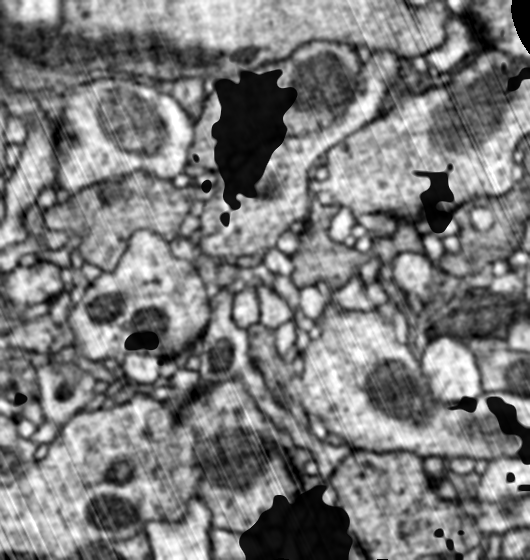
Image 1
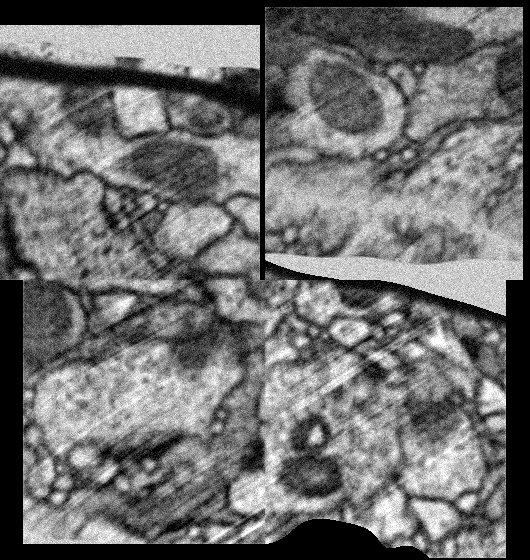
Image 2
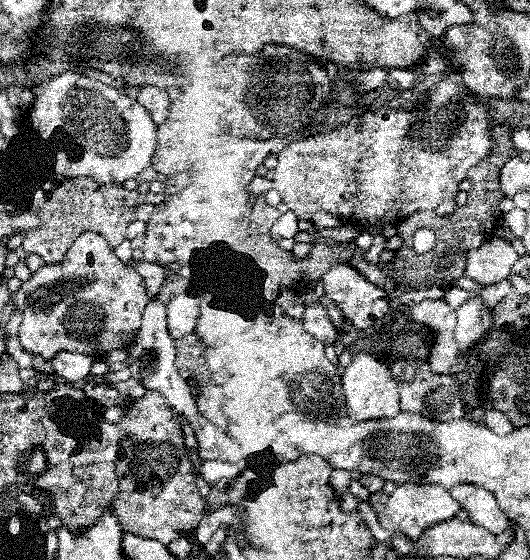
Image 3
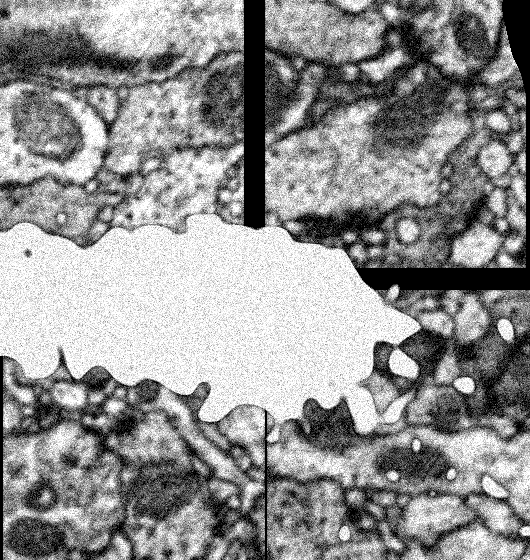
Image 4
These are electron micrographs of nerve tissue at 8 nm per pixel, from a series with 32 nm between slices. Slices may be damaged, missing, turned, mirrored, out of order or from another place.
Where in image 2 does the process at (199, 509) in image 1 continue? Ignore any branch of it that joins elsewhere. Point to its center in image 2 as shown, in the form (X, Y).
(388, 518)

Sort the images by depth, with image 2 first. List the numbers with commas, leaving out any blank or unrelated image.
2, 3, 4, 1

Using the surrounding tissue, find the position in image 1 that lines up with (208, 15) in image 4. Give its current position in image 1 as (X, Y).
(290, 6)

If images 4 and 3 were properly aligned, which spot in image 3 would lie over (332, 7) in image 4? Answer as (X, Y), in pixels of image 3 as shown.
(367, 11)

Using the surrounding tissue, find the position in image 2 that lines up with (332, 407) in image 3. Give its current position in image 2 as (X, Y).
(104, 120)

